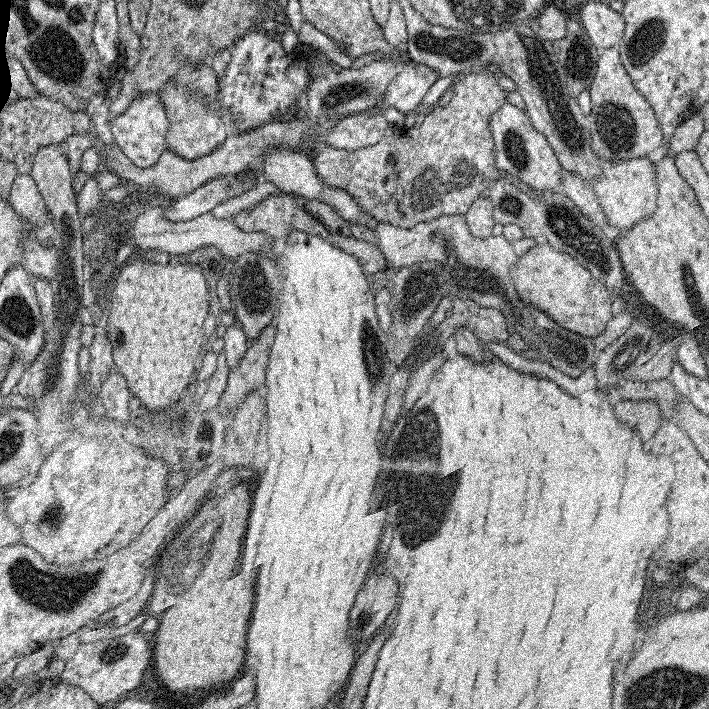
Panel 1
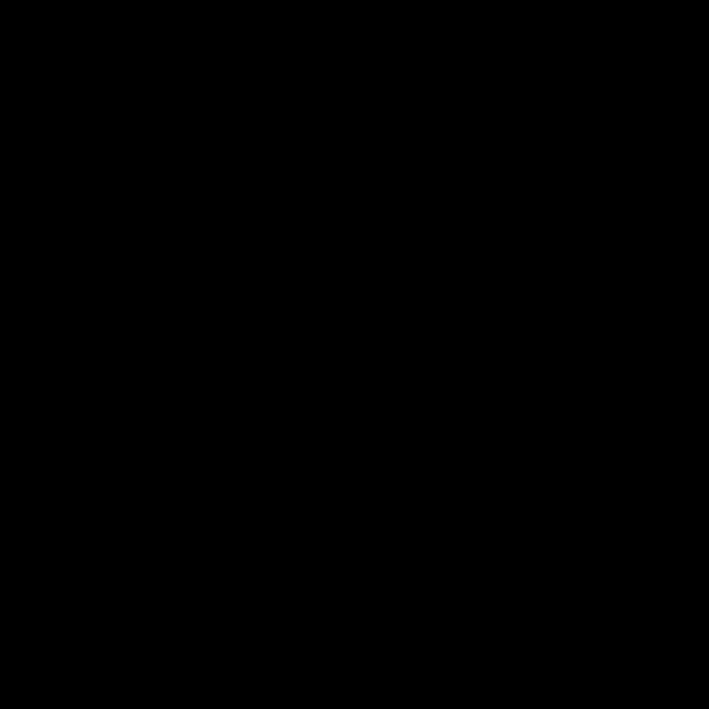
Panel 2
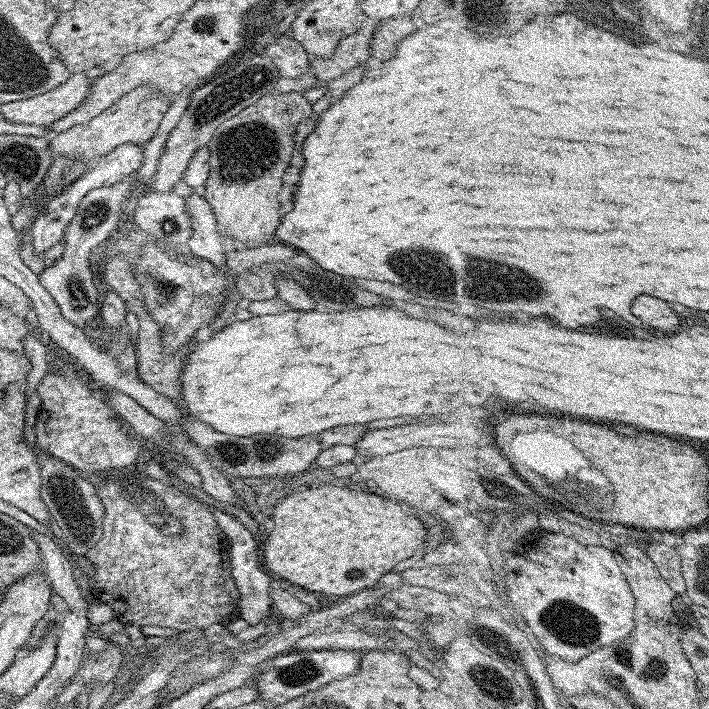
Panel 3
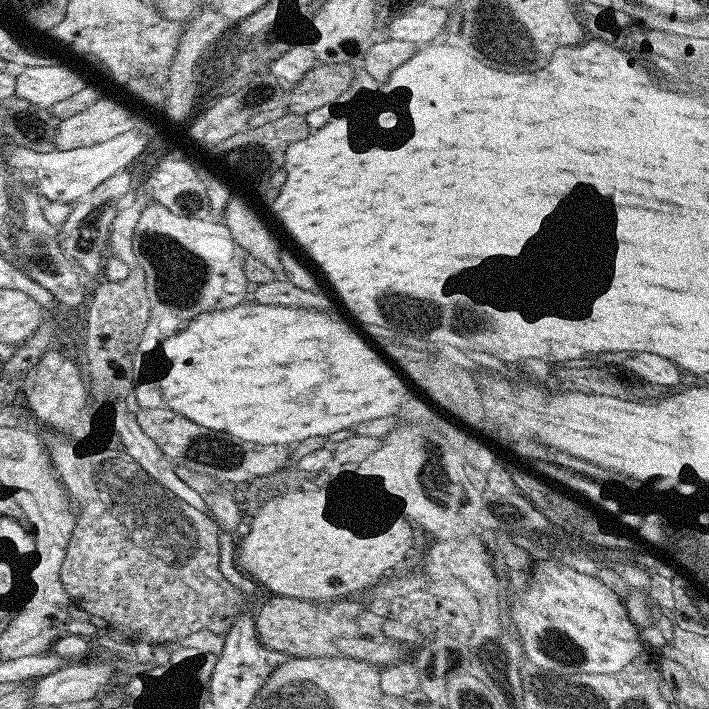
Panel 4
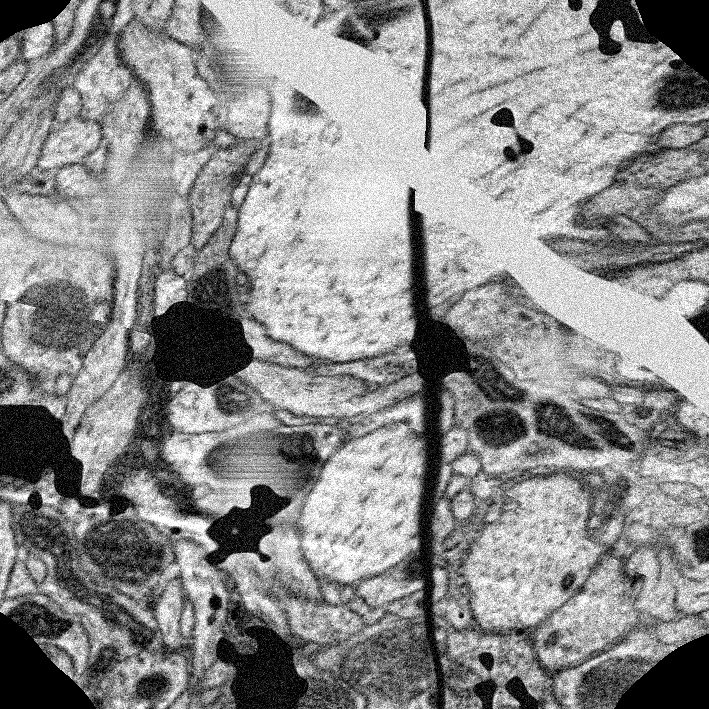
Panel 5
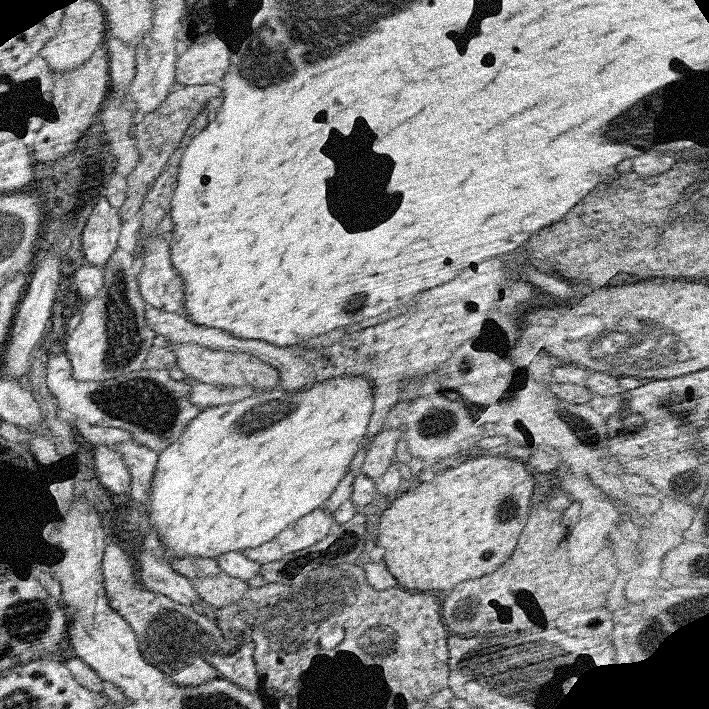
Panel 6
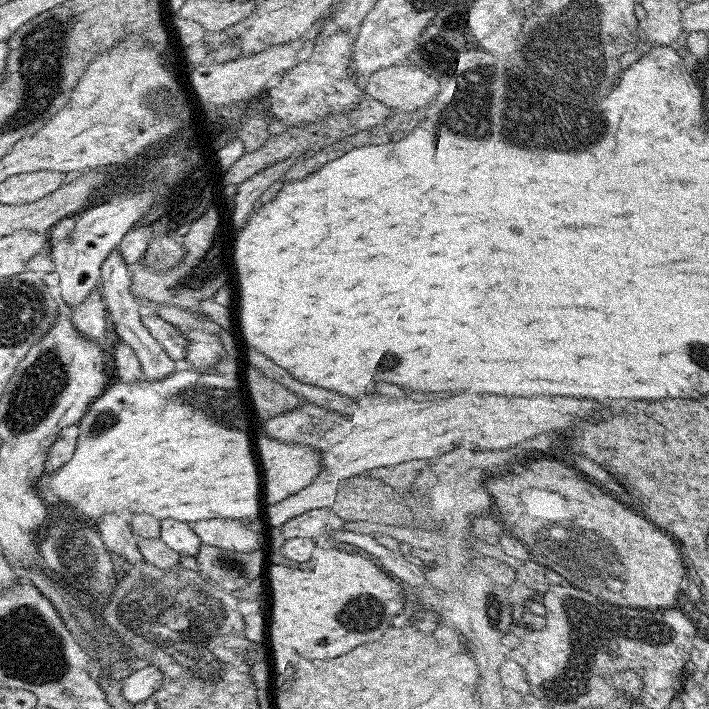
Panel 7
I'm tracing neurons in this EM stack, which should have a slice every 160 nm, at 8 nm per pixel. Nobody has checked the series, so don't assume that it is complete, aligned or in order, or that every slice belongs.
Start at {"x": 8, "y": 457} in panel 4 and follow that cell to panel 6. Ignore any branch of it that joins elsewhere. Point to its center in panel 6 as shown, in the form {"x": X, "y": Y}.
{"x": 176, "y": 639}

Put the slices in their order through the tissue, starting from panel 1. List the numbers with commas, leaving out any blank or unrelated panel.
1, 3, 4, 5, 6, 7

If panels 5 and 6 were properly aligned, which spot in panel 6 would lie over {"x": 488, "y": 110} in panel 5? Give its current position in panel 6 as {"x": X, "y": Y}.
{"x": 430, "y": 136}

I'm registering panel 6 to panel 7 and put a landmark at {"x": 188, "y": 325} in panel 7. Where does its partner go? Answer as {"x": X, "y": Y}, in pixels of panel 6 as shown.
{"x": 133, "y": 401}

